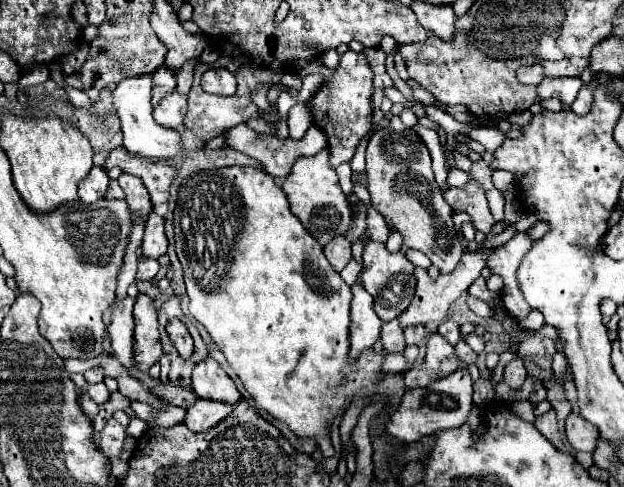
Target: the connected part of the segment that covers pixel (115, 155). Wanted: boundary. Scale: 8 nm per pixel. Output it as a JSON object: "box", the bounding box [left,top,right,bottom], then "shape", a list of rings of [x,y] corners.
{"box":[102,148,176,206],"shape":[[[114,148],[106,162],[102,164],[104,170],[110,170],[112,166],[120,166],[124,172],[134,174],[142,178],[144,186],[150,192],[150,200],[154,206],[168,202],[170,198],[170,184],[176,178],[176,168],[166,162],[150,162],[146,158],[138,158],[130,154],[126,148]]]}

